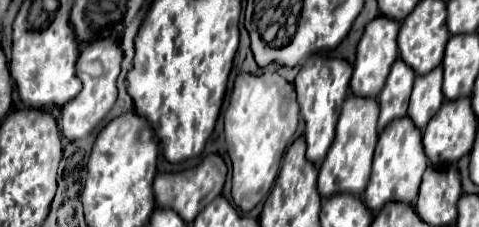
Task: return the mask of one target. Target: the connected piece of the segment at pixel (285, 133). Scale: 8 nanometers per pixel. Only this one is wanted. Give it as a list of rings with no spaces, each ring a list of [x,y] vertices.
[[[270,67],[260,73],[238,73],[230,95],[230,105],[224,113],[226,149],[232,161],[232,199],[242,211],[250,211],[260,203],[278,171],[286,147],[298,125],[298,103],[294,87]]]

